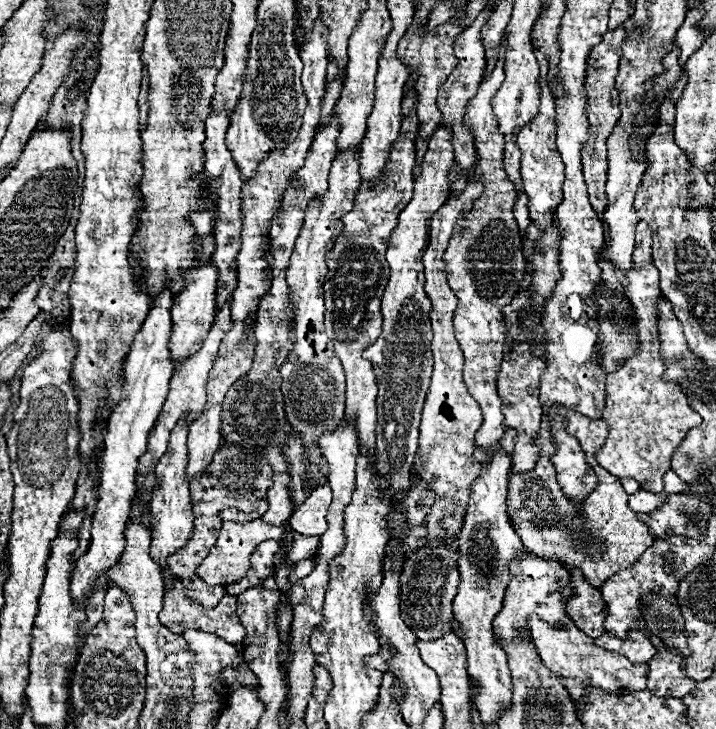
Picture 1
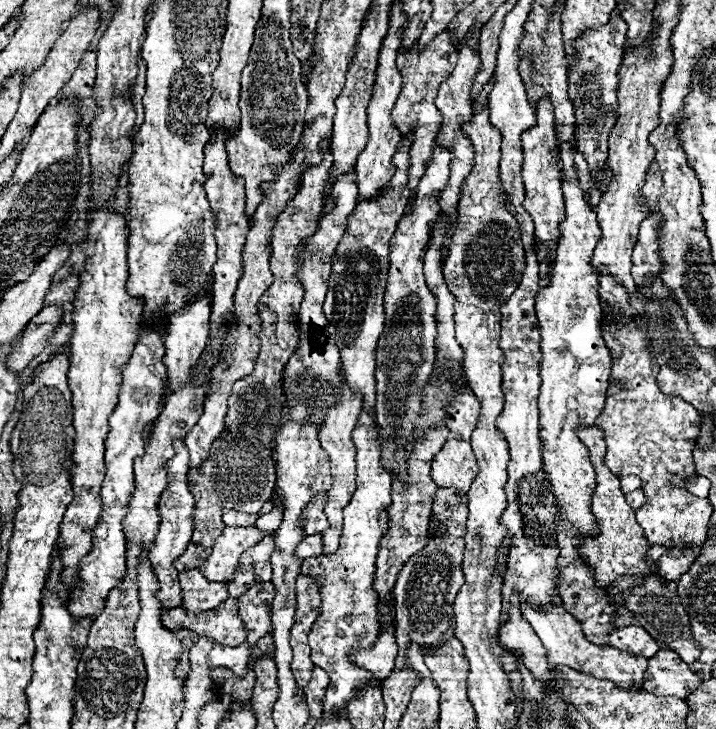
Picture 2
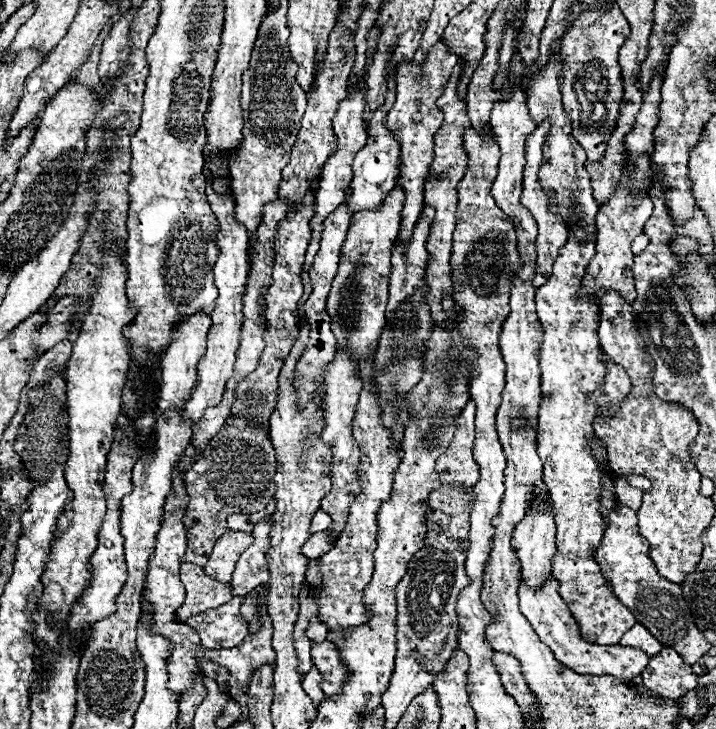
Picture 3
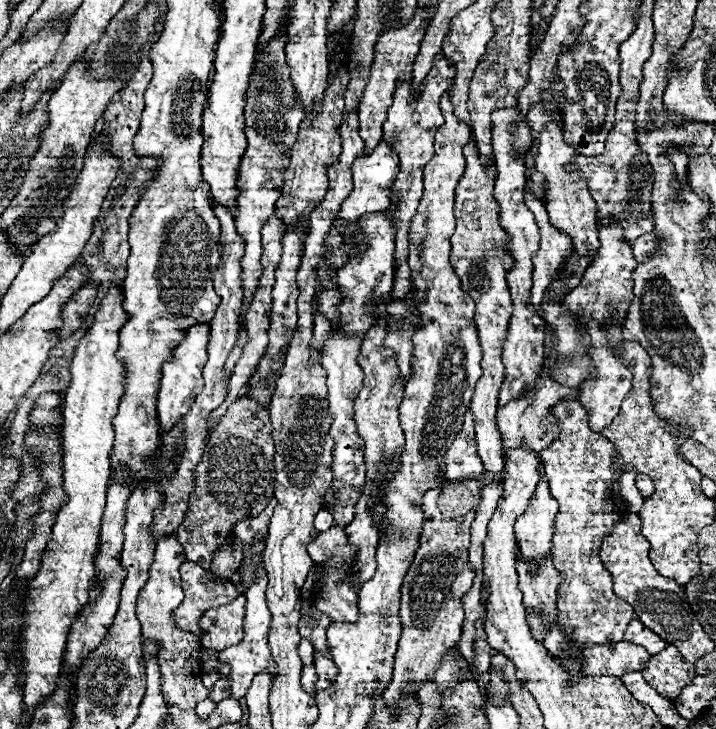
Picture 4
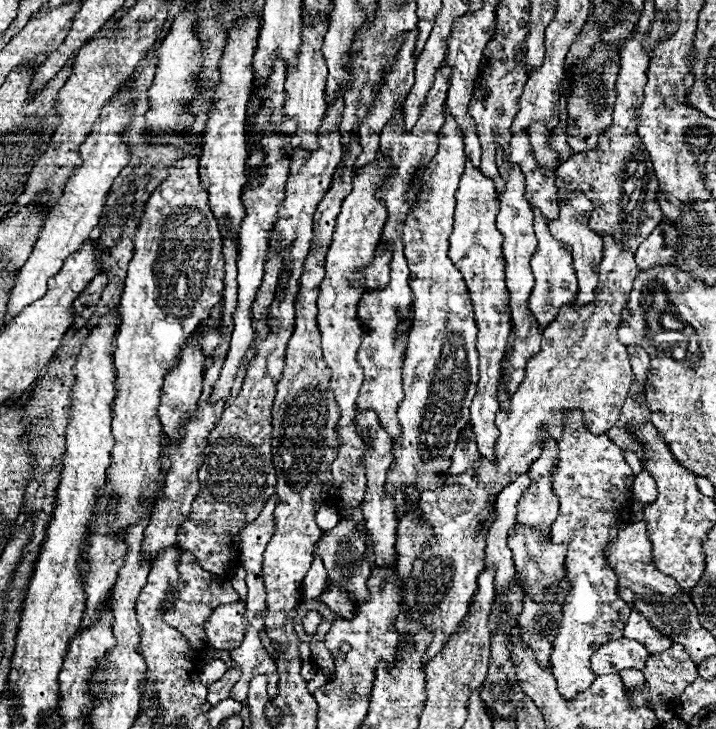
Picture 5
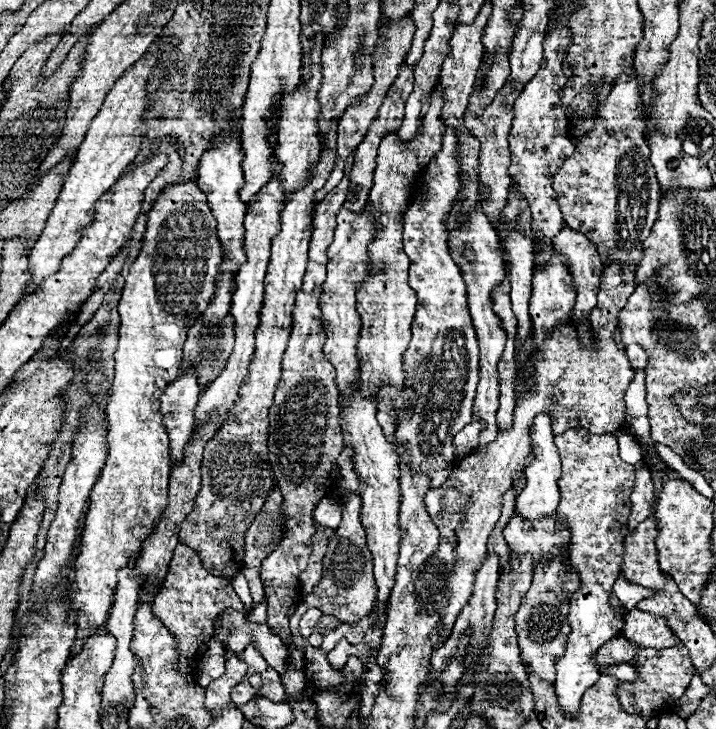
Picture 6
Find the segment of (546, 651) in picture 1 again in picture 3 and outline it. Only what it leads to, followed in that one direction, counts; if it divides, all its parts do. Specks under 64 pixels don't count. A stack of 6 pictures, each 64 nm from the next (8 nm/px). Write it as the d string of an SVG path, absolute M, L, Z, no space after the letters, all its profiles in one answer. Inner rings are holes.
M554 576L546 578L546 582L542 586L538 586L538 590L528 588L524 582L520 582L518 594L520 594L522 614L528 618L532 628L538 632L540 640L554 652L558 662L568 664L578 674L592 674L592 676L610 674L610 676L622 680L624 684L628 684L634 676L640 676L640 672L648 666L650 656L644 654L644 650L628 648L628 646L620 646L620 644L600 646L600 644L584 642L580 638L580 630L576 626L574 618L570 616L570 612L566 610L566 604L558 596L558 580Z

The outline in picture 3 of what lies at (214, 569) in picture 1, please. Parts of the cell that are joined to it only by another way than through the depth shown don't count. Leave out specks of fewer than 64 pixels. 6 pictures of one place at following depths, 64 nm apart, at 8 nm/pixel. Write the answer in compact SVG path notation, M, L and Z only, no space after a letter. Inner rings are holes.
M226 530L226 534L216 540L214 550L210 554L210 560L204 566L204 572L218 582L230 582L240 554L250 544L252 544L252 534Z

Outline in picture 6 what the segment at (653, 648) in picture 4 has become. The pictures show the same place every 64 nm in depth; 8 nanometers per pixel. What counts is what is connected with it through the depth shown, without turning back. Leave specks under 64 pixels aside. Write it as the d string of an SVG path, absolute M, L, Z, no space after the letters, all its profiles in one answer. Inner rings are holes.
M630 610L624 624L624 638L646 648L672 648L678 644L674 632L666 626L666 618L656 618L638 610Z

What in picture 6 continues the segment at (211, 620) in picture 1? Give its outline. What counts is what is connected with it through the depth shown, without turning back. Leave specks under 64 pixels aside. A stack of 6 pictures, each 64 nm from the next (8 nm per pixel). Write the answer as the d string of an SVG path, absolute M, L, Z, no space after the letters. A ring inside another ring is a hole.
M224 610L220 620L222 624L214 630L214 636L224 648L240 654L240 650L244 650L248 644L254 644L267 663L282 676L282 670L286 670L288 650L266 624L250 624L244 610Z

